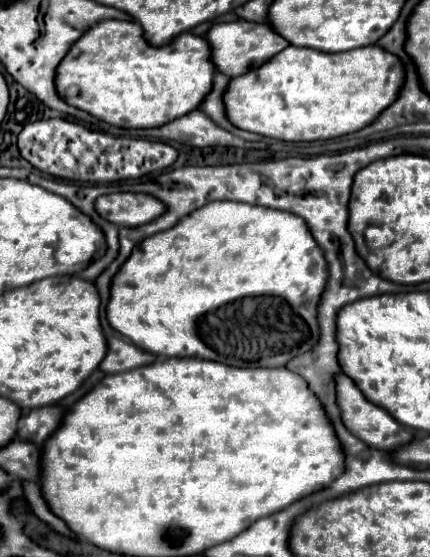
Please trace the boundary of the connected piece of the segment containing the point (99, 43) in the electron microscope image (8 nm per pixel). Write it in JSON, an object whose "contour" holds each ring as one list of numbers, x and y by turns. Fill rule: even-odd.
{"contour":[[106,19,94,25,88,33,84,33,72,45,68,55,62,59,56,71,56,89,60,95,66,97,68,105,88,111,90,115,106,123,112,123,122,129,148,129,148,127,160,127,168,121,174,121,176,117,190,113,192,109,198,109,212,89,214,73,216,67,212,63,212,49,206,39,192,33,182,33,180,37,176,37,172,45,150,47,144,41,144,31,136,21],[70,85,76,85,80,93,68,97,66,89]]}

